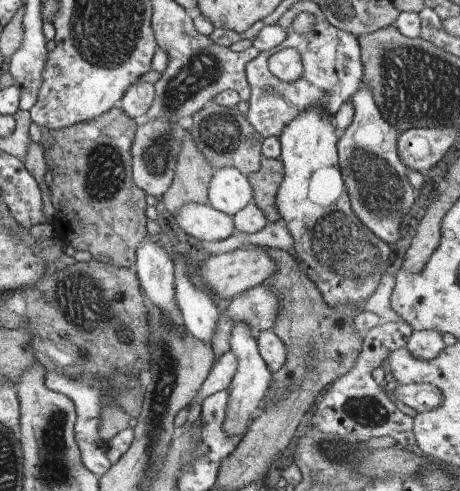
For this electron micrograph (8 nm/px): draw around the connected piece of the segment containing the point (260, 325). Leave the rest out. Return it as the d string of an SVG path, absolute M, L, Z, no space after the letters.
M262 285L248 289L242 296L225 305L225 315L230 320L250 325L255 333L273 329L278 316L279 302L275 294Z

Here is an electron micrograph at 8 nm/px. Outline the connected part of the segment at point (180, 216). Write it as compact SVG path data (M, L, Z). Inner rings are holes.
M184 204L175 212L174 220L185 236L194 240L224 240L236 233L232 216L210 204Z

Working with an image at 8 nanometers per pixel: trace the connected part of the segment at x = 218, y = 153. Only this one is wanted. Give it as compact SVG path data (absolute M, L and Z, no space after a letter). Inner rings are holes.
M213 103L206 104L193 114L193 125L188 134L192 136L198 150L208 159L214 170L222 167L236 167L247 177L261 167L261 144L263 137L247 121L237 107L223 107Z

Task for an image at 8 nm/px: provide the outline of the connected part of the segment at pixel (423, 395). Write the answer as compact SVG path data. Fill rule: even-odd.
M407 383L393 386L395 387L393 398L414 408L418 413L435 409L443 399L441 390L428 383Z

